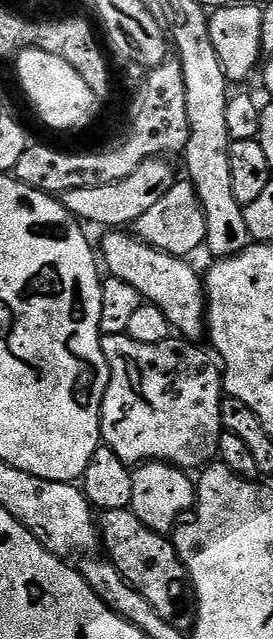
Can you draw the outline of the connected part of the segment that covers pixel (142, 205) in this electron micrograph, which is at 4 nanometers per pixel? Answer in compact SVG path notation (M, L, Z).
M167 158L146 160L129 178L121 178L121 182L113 182L109 186L85 186L85 190L69 190L64 192L61 203L71 211L71 215L84 225L96 224L102 230L123 230L134 226L141 214L149 211L156 202L161 202L169 190L177 182L175 168Z

